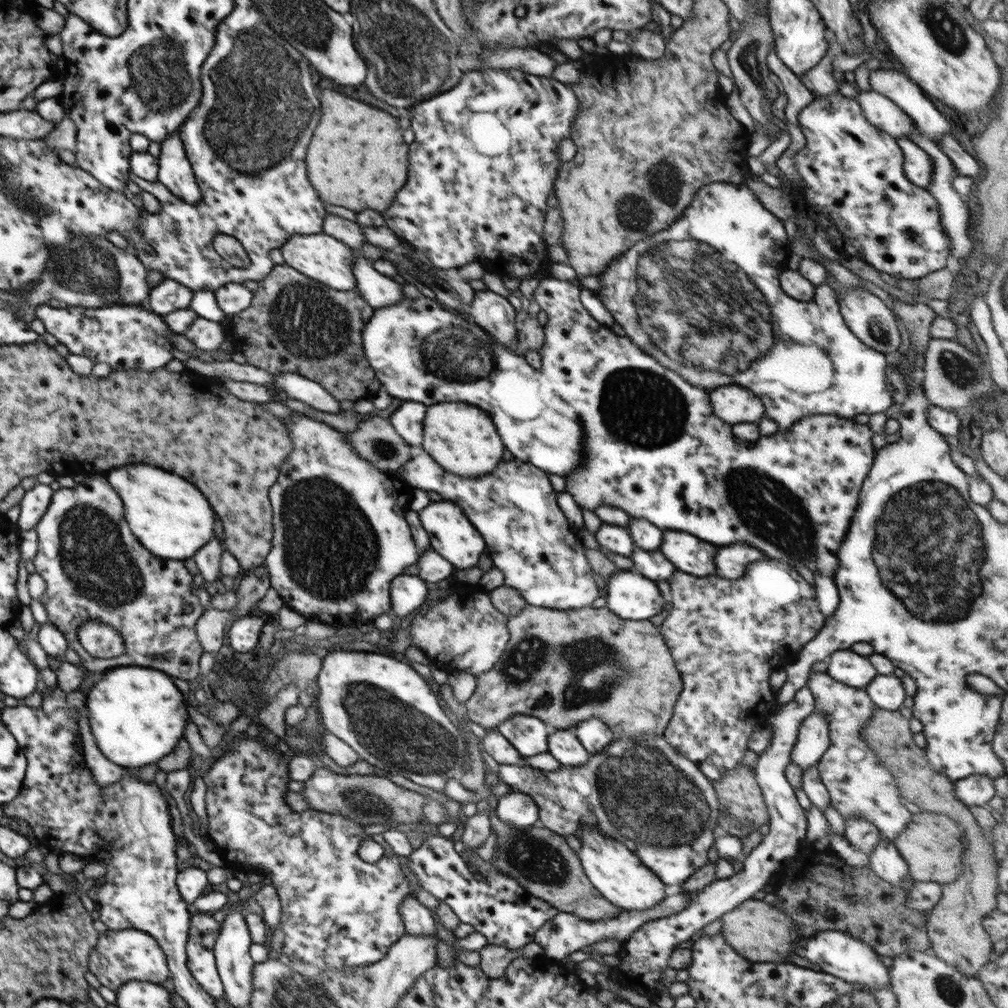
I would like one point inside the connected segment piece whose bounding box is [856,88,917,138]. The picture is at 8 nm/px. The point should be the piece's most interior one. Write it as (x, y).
(881, 112)

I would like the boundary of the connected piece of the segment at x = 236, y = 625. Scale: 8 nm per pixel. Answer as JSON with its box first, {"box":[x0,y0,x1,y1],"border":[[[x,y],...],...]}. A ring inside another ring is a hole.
{"box":[229,613,267,653],"border":[[[250,613],[240,619],[236,619],[229,629],[230,646],[239,653],[254,650],[256,644],[259,643],[262,627],[267,620],[257,613]]]}

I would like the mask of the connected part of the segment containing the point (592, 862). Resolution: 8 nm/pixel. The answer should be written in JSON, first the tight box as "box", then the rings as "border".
{"box":[579,828,665,911],"border":[[[586,828],[579,834],[579,856],[589,882],[612,904],[624,911],[645,911],[664,900],[665,885],[625,844],[602,834],[596,828]]]}

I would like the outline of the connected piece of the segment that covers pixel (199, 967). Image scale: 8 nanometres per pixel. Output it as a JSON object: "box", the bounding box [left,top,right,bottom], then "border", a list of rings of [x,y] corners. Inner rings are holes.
{"box":[187,912,224,999],"border":[[[212,912],[206,914],[196,914],[191,916],[189,937],[187,940],[188,967],[192,976],[198,981],[198,984],[214,999],[224,999],[223,982],[221,981],[217,966],[215,963],[215,954],[213,946],[218,938],[221,929],[221,923],[212,917]]]}

